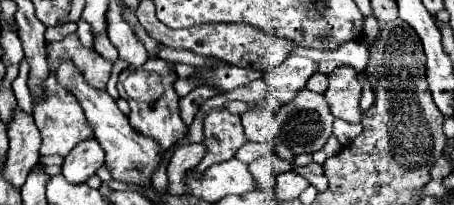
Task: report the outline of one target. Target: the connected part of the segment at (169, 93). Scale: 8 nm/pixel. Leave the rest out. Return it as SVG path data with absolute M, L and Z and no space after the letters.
M156 58L156 60L148 60L148 62L144 64L144 68L146 68L146 70L154 70L154 72L162 74L162 78L164 78L164 94L162 94L162 98L160 98L160 100L156 100L154 104L144 104L144 102L138 102L138 100L128 98L124 90L120 90L120 96L122 96L122 98L126 98L126 100L128 100L128 104L130 104L130 108L132 108L132 110L130 110L130 114L128 114L132 128L136 128L140 134L152 136L154 140L158 140L158 142L160 142L162 150L168 150L172 144L176 144L178 140L186 138L186 132L188 132L188 128L186 128L186 124L184 124L182 116L180 116L180 104L178 104L178 102L180 102L180 96L178 96L178 94L176 94L176 90L174 90L174 82L176 82L178 78L176 78L176 74L174 74L172 66L170 66L170 64L166 64L164 60L158 60L158 58Z

